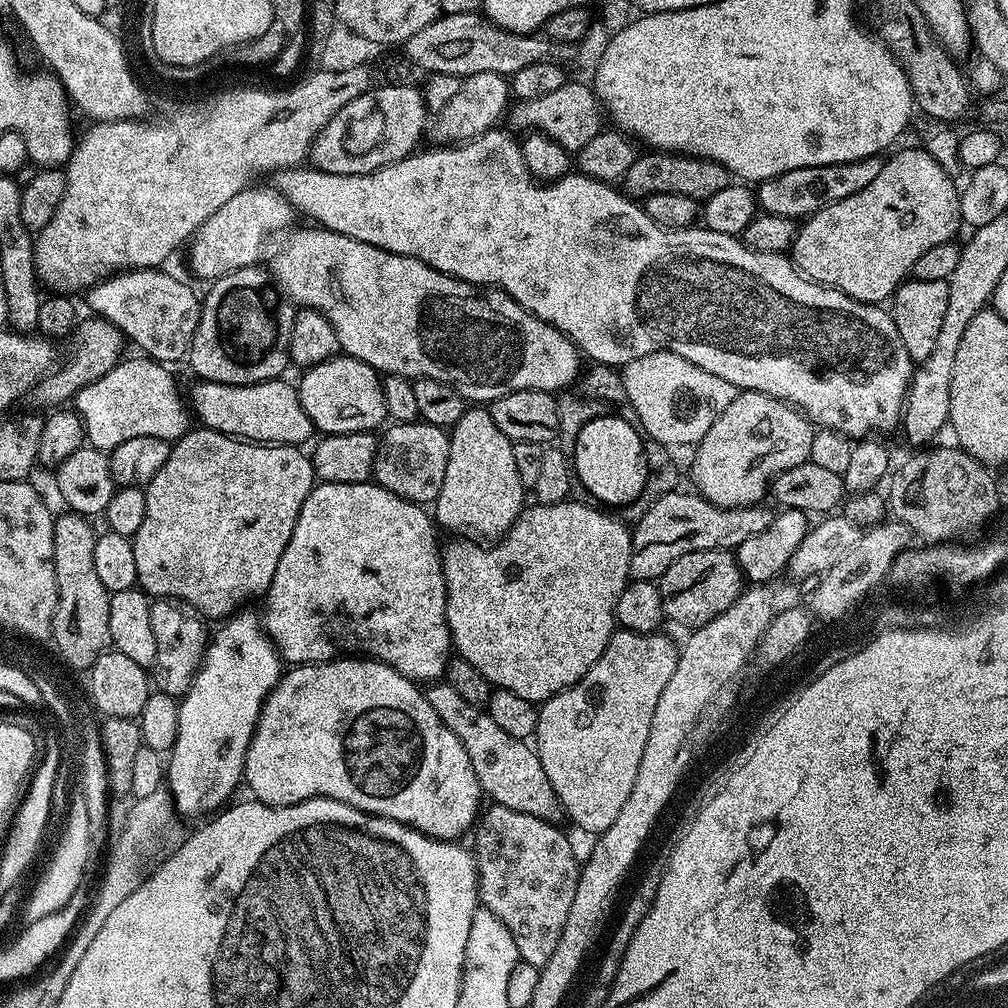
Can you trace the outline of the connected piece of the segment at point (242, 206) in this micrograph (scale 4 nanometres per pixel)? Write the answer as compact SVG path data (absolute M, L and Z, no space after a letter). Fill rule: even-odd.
M256 187L243 188L241 192L234 194L234 198L230 198L230 202L226 202L226 206L214 210L214 214L210 214L206 222L202 222L198 235L191 241L192 253L188 260L205 282L211 282L217 276L225 276L234 270L259 265L264 243L275 232L293 227L294 209L291 202L281 192L277 192L275 187Z

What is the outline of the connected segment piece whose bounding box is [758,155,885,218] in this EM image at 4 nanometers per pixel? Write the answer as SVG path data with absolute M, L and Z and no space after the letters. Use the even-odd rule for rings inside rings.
M883 155L867 156L854 162L831 164L828 168L810 166L802 170L790 170L769 180L761 180L758 184L759 211L769 216L807 218L826 205L838 202L842 198L850 198L850 194L858 194L858 190L870 186L870 182L878 178L884 162Z

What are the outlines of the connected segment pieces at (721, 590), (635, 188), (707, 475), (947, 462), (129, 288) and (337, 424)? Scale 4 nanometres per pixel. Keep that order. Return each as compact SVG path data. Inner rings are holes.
M708 548L705 552L682 554L658 577L658 583L665 617L695 630L726 611L740 597L746 581L731 551Z
M648 150L637 155L634 166L626 170L622 188L629 197L647 198L654 194L678 194L697 202L710 199L718 190L726 190L730 173L718 162L703 160L697 156L681 156L678 152L657 152Z
M737 391L730 406L714 418L714 426L695 445L691 487L717 508L759 505L779 472L809 463L813 435L812 421L785 400L761 392Z
M940 446L930 450L924 448L915 452L914 456L904 461L896 470L891 473L886 499L891 515L909 527L918 537L922 536L923 541L939 544L956 542L968 534L980 529L986 520L995 514L1002 504L1002 497L997 479L989 473L991 472L980 461L958 446Z
M133 268L121 270L111 276L105 276L87 289L88 304L93 308L97 317L109 320L114 327L119 328L121 333L129 341L137 344L143 355L161 362L173 362L189 355L192 347L192 339L198 330L200 321L201 297L188 284L183 284L176 276L171 276L165 270L154 268Z
M337 354L313 368L303 369L301 376L304 377L298 383L298 391L302 410L306 410L317 433L333 436L372 432L388 416L381 373L353 356Z

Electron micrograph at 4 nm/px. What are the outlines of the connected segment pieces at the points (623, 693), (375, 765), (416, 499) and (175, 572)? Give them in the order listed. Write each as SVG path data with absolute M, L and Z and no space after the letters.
M617 631L613 635L612 641L608 643L608 649L600 655L598 662L594 662L594 666L590 666L590 670L586 670L586 674L578 683L563 688L557 696L552 696L539 705L536 731L534 733L534 747L538 758L542 762L542 770L546 770L546 778L550 778L550 786L560 800L563 815L565 817L569 816L584 832L599 834L607 830L614 822L614 818L618 818L618 813L621 812L622 805L626 803L626 798L630 798L630 790L634 790L634 778L638 778L638 766L642 762L642 750L646 750L646 740L650 738L654 708L658 706L658 698L662 698L662 690L666 690L666 682L670 682L670 674L674 674L674 666L678 655L678 644L675 644L670 637L660 635L659 631Z
M348 654L343 658L333 658L323 664L297 664L289 667L277 679L274 690L268 695L264 705L260 707L260 717L256 722L256 731L252 733L252 741L246 750L243 783L253 792L255 799L261 804L269 804L275 808L297 804L315 796L325 796L331 800L341 800L363 812L373 812L376 816L385 816L418 829L426 836L434 836L438 840L451 841L462 832L471 829L481 811L482 793L480 783L474 774L474 766L470 764L470 754L459 738L442 722L428 701L423 691L419 692L413 681L407 680L398 670L375 658L357 658Z
M396 422L379 441L374 469L375 483L398 494L404 500L424 506L435 501L442 490L442 478L446 478L446 466L450 458L449 433L445 429L423 422Z
M193 427L181 440L172 444L170 458L166 458L166 466L154 474L154 478L144 488L146 498L146 518L142 526L138 526L135 536L131 537L134 546L134 566L138 566L136 579L139 587L152 598L171 598L183 602L195 610L201 617L224 616L228 618L237 610L243 609L247 600L255 596L263 597L267 593L270 582L274 578L274 570L278 570L278 561L282 558L282 550L286 550L286 542L290 542L290 534L294 534L294 522L298 522L298 514L302 510L302 502L312 492L314 473L311 459L300 453L299 447L291 444L257 444L251 440L242 440L235 436L227 436L215 432L212 428Z

